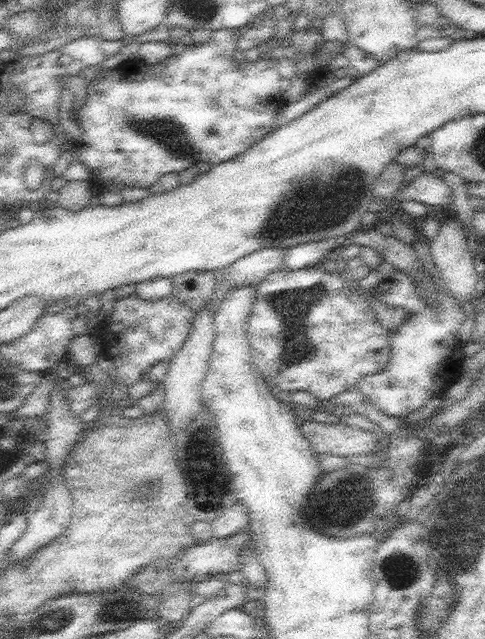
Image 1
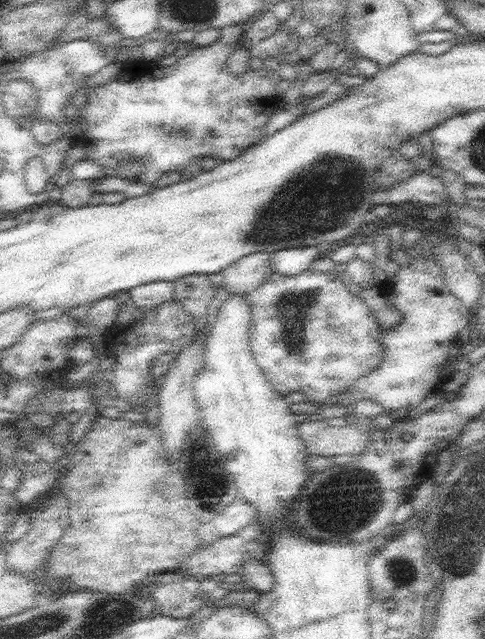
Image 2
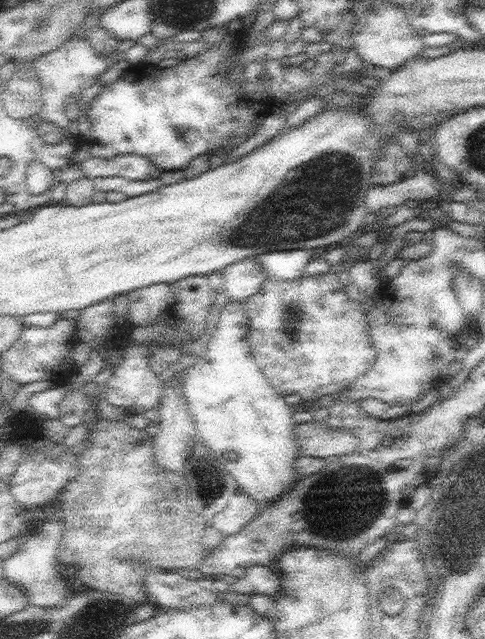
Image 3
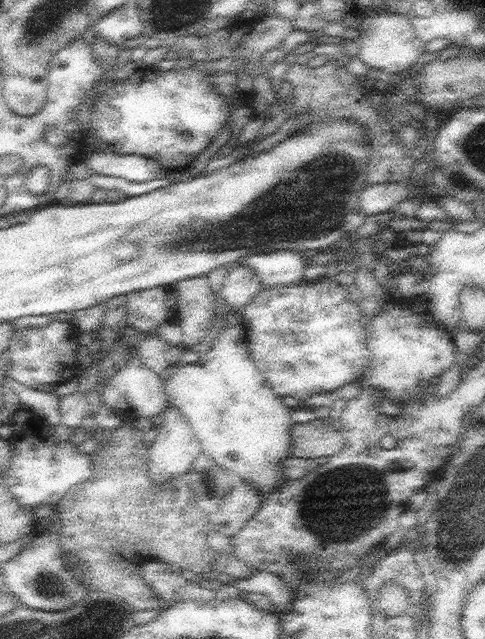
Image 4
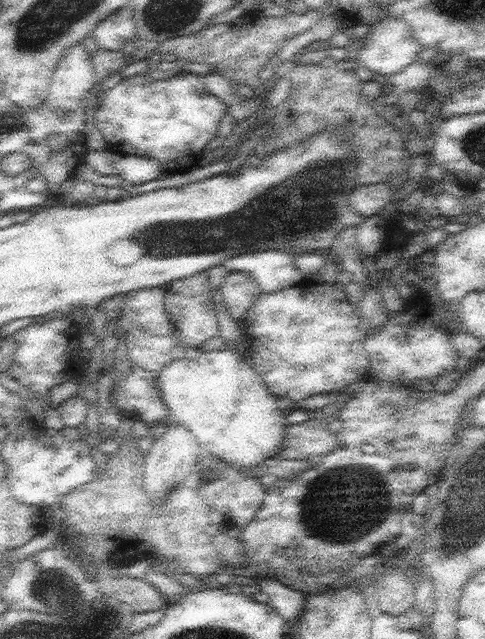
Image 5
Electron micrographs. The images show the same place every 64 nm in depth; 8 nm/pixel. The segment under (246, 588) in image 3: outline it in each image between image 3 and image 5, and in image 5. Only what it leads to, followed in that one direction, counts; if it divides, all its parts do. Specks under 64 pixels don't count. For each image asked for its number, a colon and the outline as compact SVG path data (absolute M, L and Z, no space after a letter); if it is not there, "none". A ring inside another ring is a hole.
4: M257 570L245 580L233 582L233 586L239 592L247 594L263 594L269 596L269 600L279 608L281 614L285 614L293 604L293 590L287 582L283 582L279 576L275 576L271 570Z
5: M257 578L259 594L267 596L267 602L275 608L275 612L287 620L287 622L297 622L299 616L303 614L305 608L305 594L293 590L291 586L283 584L277 578Z

